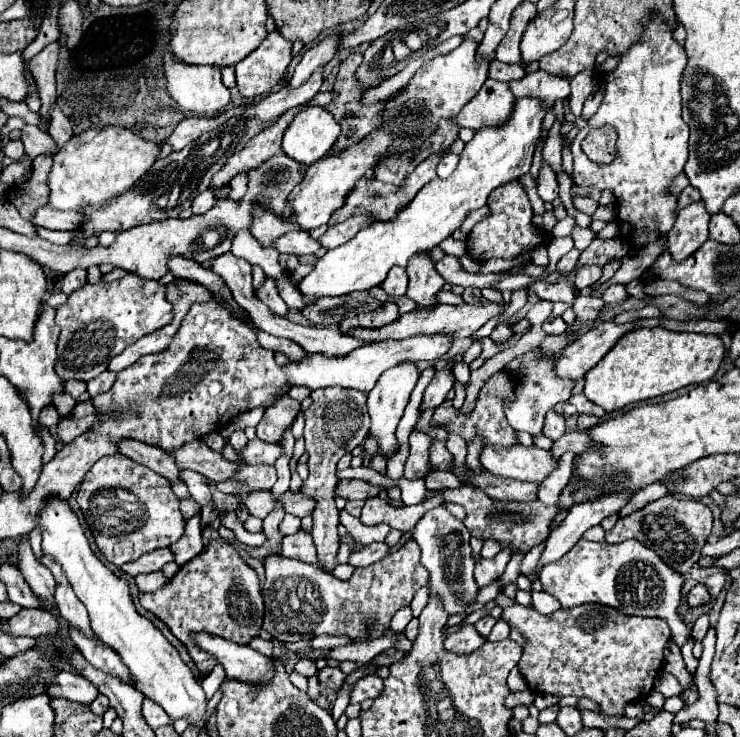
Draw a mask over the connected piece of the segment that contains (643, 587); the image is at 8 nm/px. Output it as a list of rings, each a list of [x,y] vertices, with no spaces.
[[[580,539],[560,561],[548,563],[540,571],[540,583],[546,593],[556,597],[564,609],[584,605],[584,603],[602,603],[616,607],[618,611],[626,615],[642,615],[642,617],[662,617],[668,621],[674,641],[678,645],[684,645],[688,639],[688,629],[684,621],[678,617],[676,607],[680,603],[680,591],[684,585],[682,575],[678,575],[674,569],[670,569],[652,549],[642,545],[638,539],[626,539],[622,543],[606,543],[606,541],[584,541]]]

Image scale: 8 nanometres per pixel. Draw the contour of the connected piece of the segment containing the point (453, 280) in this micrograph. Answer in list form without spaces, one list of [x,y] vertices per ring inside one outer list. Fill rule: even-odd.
[[[444,255],[444,259],[440,259],[440,261],[436,263],[436,269],[438,269],[438,273],[444,277],[444,281],[450,283],[450,285],[480,287],[480,289],[492,288],[498,282],[511,276],[508,271],[484,275],[466,273],[466,271],[462,269],[458,257],[452,257],[452,255]]]

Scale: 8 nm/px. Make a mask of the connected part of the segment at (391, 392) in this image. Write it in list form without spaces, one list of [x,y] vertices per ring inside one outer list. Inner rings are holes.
[[[404,361],[388,371],[382,373],[382,377],[378,379],[376,387],[368,393],[368,413],[370,413],[370,419],[372,419],[372,425],[370,425],[370,435],[374,435],[380,443],[380,451],[384,455],[390,455],[396,451],[396,437],[394,437],[394,429],[404,413],[404,407],[408,405],[408,399],[410,399],[410,393],[412,389],[416,387],[420,379],[420,373],[418,373],[418,365],[412,363],[412,361]]]

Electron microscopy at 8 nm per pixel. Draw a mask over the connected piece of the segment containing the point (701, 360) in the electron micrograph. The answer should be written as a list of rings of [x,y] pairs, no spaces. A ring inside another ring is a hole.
[[[664,327],[632,329],[584,375],[584,395],[602,409],[618,411],[626,405],[652,399],[686,385],[710,381],[724,357],[724,345],[716,335],[668,331]]]

